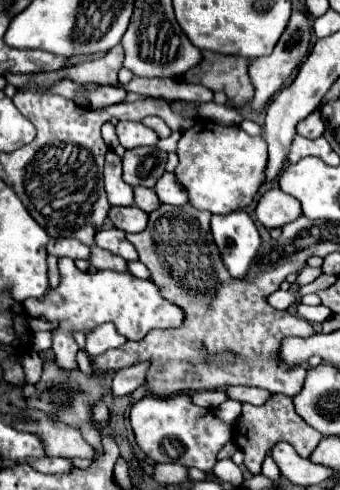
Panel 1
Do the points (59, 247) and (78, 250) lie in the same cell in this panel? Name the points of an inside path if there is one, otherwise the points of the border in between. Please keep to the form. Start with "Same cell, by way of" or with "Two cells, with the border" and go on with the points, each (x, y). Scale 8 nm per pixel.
Same cell, by way of (69, 252)

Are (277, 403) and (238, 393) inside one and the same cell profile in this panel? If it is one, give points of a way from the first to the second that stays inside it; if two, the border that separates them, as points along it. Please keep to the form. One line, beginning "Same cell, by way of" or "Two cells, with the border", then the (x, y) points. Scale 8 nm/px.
Two cells, with the border (242, 403), (253, 404), (254, 406), (261, 406), (262, 404), (265, 404), (268, 401), (268, 398), (270, 398), (271, 395)

